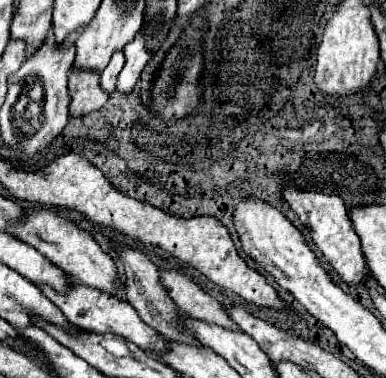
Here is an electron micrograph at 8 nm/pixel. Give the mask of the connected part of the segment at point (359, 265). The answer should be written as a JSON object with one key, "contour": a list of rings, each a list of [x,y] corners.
{"contour":[[[294,185],[284,187],[284,199],[288,201],[290,209],[298,215],[300,223],[310,231],[312,241],[322,251],[324,259],[330,263],[334,273],[348,285],[348,287],[362,287],[370,279],[370,269],[366,265],[366,259],[360,251],[360,239],[352,227],[350,215],[336,195],[324,195],[314,191],[298,191]]]}

